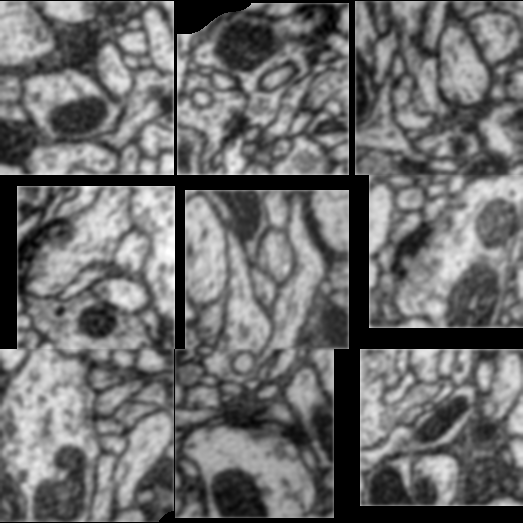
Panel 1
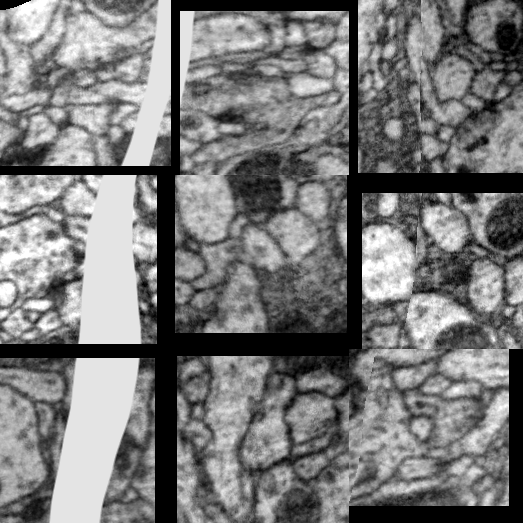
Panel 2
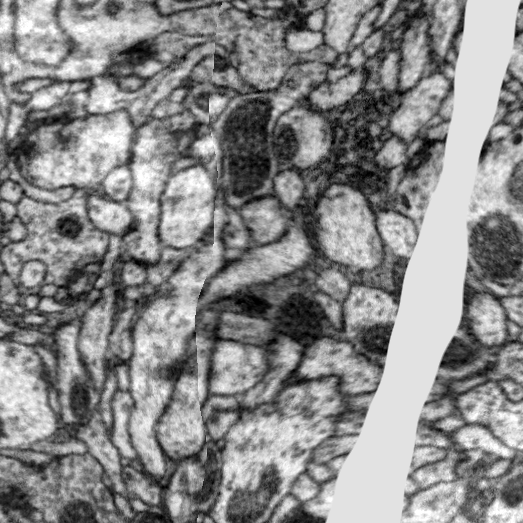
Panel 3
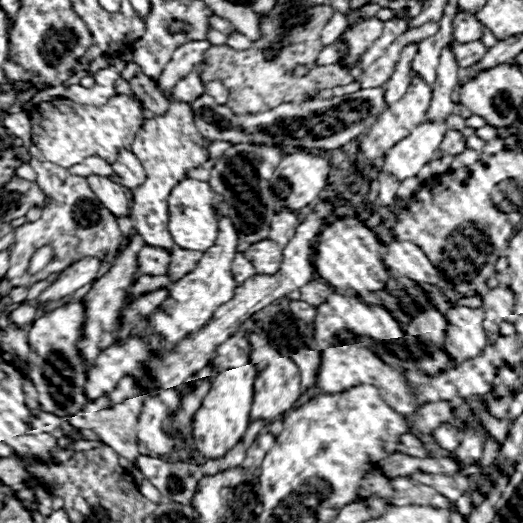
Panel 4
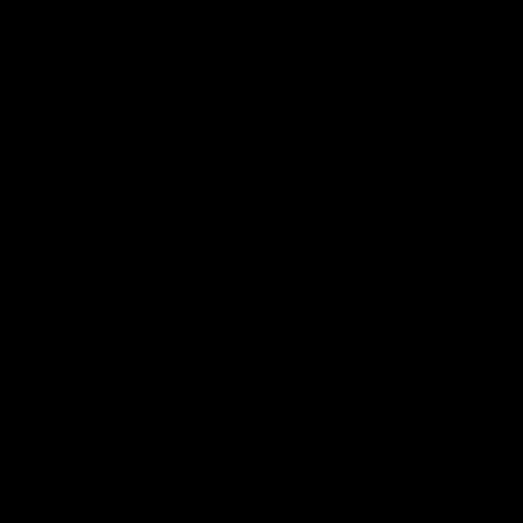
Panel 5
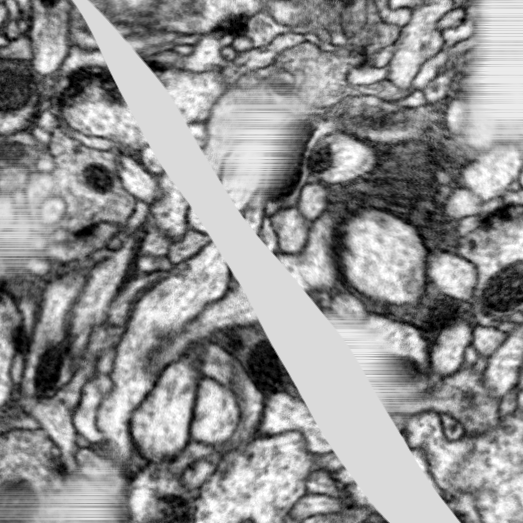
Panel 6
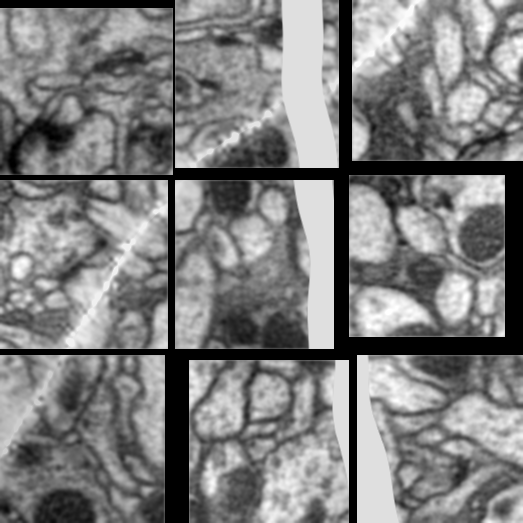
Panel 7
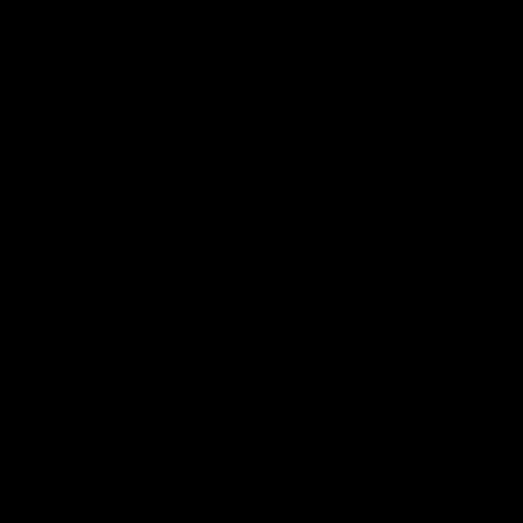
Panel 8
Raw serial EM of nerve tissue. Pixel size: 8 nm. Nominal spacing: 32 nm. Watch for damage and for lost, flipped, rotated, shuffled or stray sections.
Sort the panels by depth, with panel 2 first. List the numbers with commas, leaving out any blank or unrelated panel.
2, 7, 3, 6, 1, 4

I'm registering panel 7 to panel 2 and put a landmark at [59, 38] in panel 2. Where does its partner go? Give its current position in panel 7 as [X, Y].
[101, 23]

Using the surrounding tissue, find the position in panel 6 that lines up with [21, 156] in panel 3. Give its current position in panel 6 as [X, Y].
[67, 97]

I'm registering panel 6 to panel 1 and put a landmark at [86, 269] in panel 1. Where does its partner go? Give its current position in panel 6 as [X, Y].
[117, 136]

